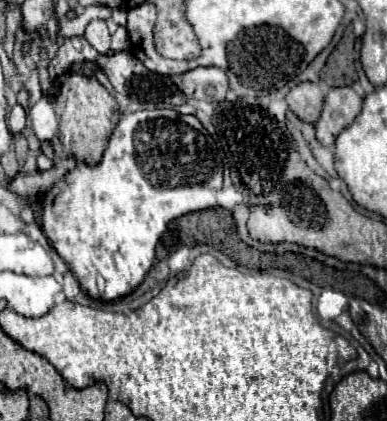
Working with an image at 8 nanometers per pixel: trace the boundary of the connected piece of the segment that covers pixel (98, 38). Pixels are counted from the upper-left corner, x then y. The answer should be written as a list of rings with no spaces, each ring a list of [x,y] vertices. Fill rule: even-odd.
[[[91,20],[87,24],[87,30],[85,30],[85,38],[87,42],[101,54],[105,54],[109,50],[109,40],[111,40],[111,34],[107,30],[107,24],[105,20]]]

